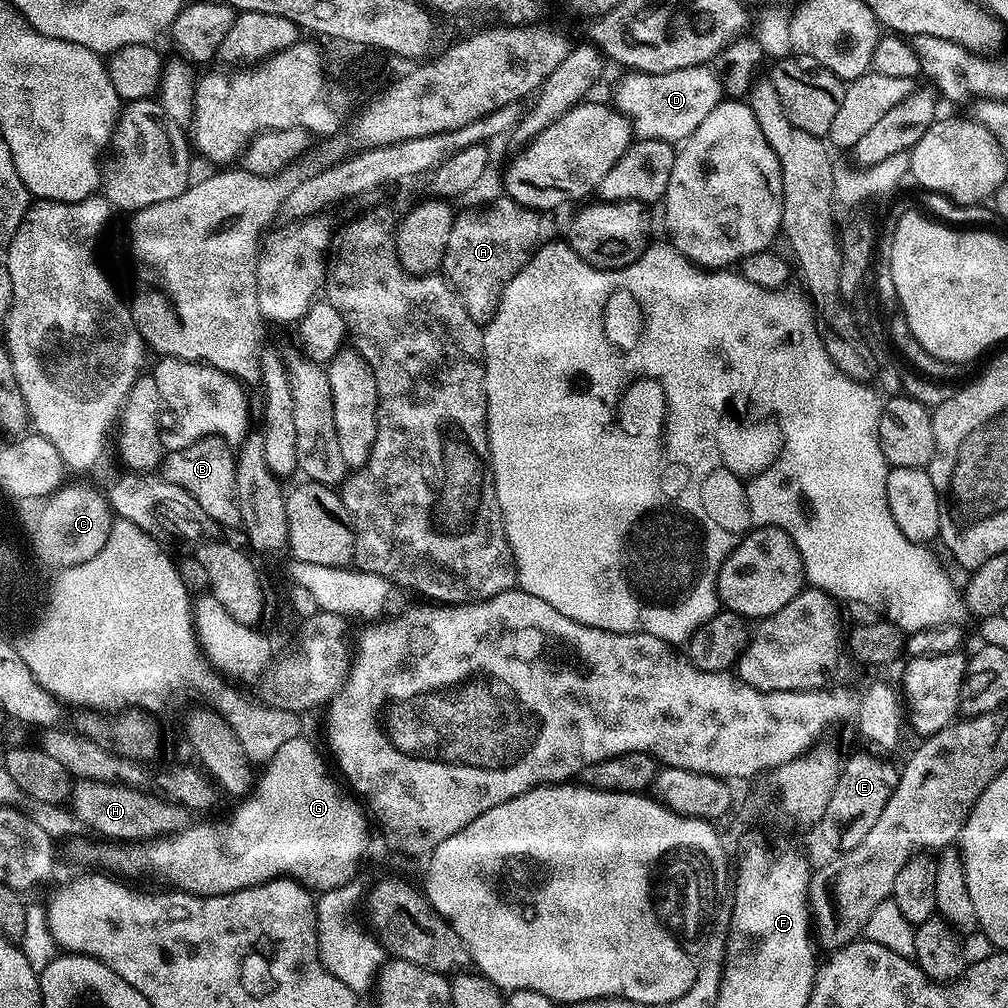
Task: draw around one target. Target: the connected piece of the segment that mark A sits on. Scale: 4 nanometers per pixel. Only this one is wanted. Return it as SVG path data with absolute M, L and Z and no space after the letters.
M503 198L488 204L485 208L468 208L465 212L457 211L450 226L450 242L446 242L446 254L442 265L442 275L456 291L458 299L466 306L466 314L474 322L486 326L498 310L498 302L506 286L530 262L530 258L544 244L553 243L556 236L556 220L548 212L539 212L528 204L519 204L517 200Z

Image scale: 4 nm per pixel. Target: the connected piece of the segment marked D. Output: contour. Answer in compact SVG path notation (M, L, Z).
M699 64L682 70L670 70L662 74L628 70L623 73L616 88L615 107L631 121L635 135L641 140L667 140L683 142L698 122L714 110L722 99L720 78L711 67Z

